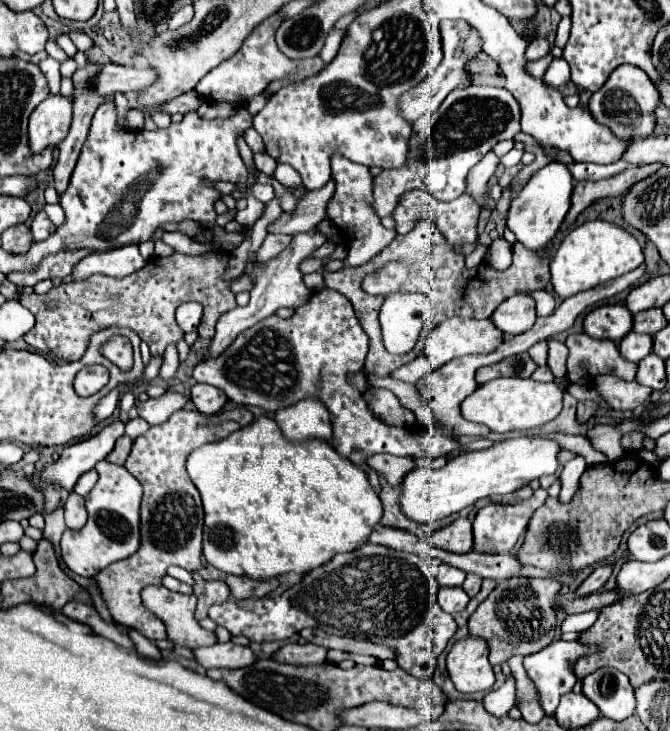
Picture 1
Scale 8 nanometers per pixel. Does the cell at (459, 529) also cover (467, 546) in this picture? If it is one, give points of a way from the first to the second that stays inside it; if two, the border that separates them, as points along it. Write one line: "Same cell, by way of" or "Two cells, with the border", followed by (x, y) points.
Same cell, by way of (463, 535)

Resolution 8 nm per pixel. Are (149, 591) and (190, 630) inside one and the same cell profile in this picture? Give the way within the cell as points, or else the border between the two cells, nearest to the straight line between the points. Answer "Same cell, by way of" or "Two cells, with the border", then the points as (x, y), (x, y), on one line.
Same cell, by way of (174, 609)

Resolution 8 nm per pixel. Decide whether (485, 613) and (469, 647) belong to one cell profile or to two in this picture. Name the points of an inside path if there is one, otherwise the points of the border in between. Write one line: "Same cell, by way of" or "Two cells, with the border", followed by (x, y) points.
Two cells, with the border (470, 635), (477, 636), (486, 640), (487, 645), (490, 647), (489, 661), (490, 664), (492, 664), (493, 666)

